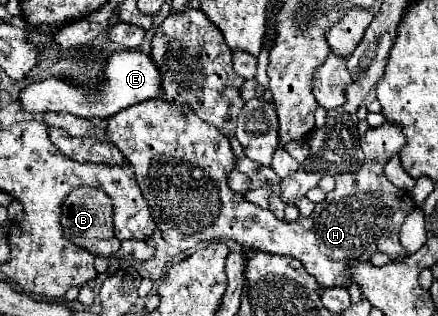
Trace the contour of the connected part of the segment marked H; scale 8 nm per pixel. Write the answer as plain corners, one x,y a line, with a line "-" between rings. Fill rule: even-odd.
155,98
153,102
139,102
137,106
129,106
129,110
121,110
111,116
105,134
135,168
137,182
143,190
149,210
153,212
157,228
163,232
163,240
183,252
195,248
201,240
233,238
251,250
265,250
271,254
293,256
301,260
307,272
315,276
323,288
349,286
353,282
353,276
347,268
353,266
353,262
369,260
375,252
383,252
391,260
403,260
405,256
409,256
407,250
401,246
397,234
401,230
403,220
413,212
415,202
411,198
405,198
407,194
393,186
383,172
385,162
389,162
389,158
393,154
399,154
401,146
405,146
405,136
401,132
401,126
397,124
383,122
379,128
371,128
369,132
365,132
361,136
361,148
365,152
363,166
357,172
337,174
335,188
327,194
327,198
315,204
311,216
299,216
295,222
277,220
271,210
255,206
245,196
229,188
227,174
235,170
235,156
231,152
229,140
219,134
215,126
209,126
201,118
197,118
187,106
171,106
163,98

